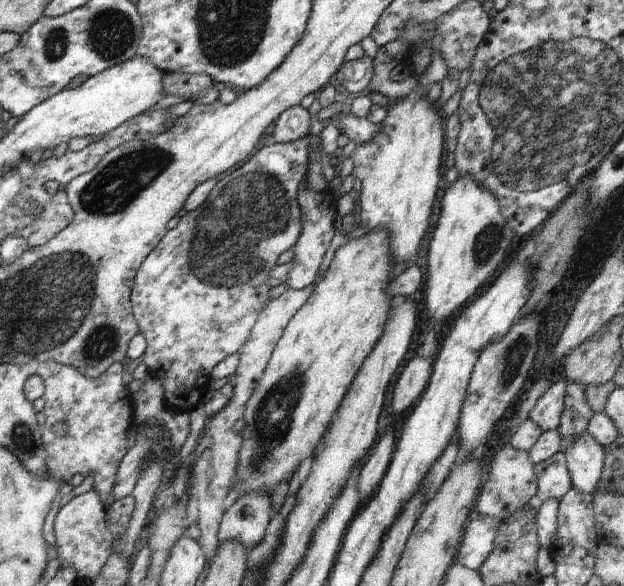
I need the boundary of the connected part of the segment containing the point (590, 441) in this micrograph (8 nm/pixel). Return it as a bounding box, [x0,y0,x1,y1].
[563,431,605,495]

